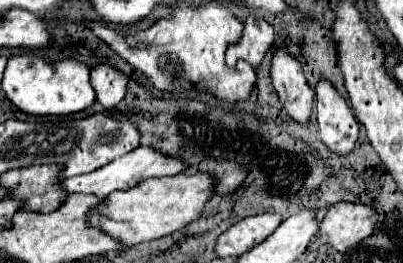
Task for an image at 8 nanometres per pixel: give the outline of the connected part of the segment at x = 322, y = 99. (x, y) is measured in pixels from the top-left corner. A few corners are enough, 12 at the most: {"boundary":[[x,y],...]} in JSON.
{"boundary":[[329,81],[315,93],[319,139],[349,155],[359,137],[353,111]]}

